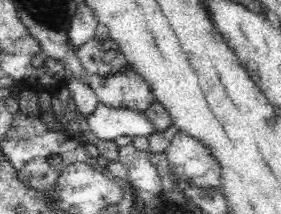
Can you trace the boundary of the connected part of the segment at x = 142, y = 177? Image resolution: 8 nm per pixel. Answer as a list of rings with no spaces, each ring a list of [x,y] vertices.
[[[129,144],[118,148],[120,162],[128,168],[128,180],[140,190],[148,192],[162,192],[168,185],[156,171],[152,161],[152,154],[148,151],[140,151]]]

